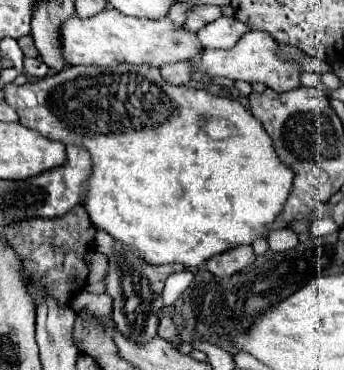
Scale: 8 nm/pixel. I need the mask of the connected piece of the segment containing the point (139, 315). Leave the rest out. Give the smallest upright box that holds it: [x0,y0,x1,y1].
[95,228,183,344]

